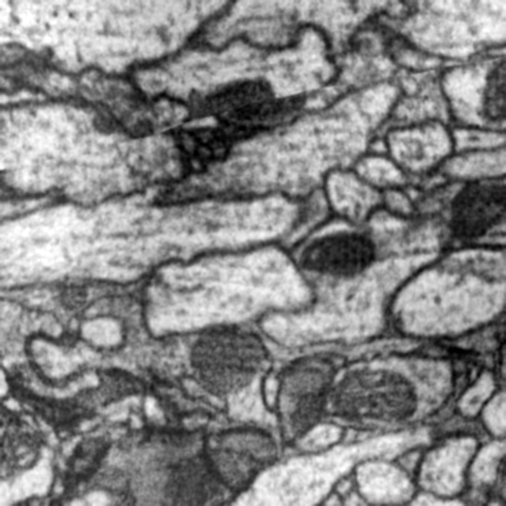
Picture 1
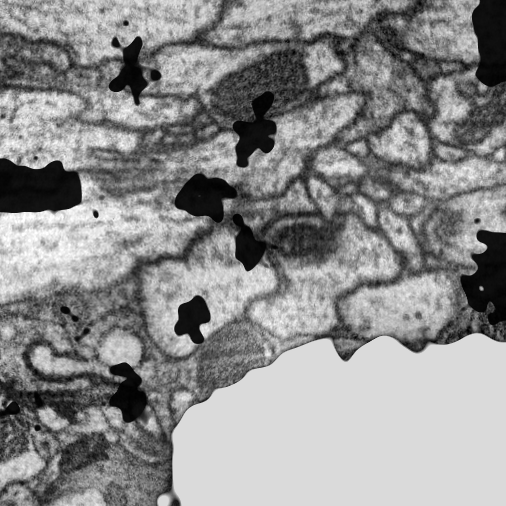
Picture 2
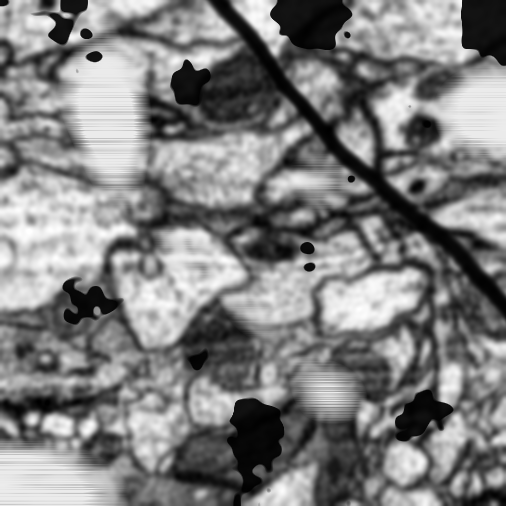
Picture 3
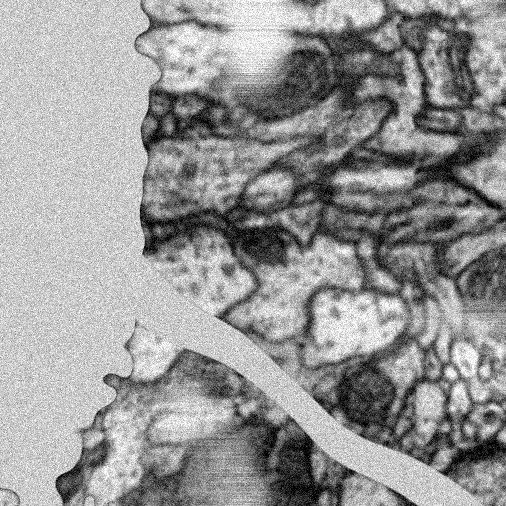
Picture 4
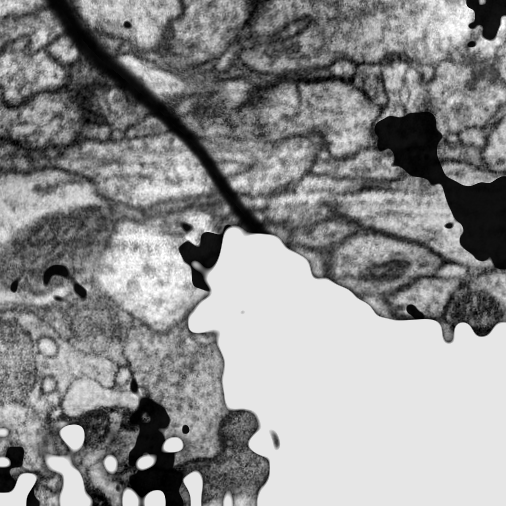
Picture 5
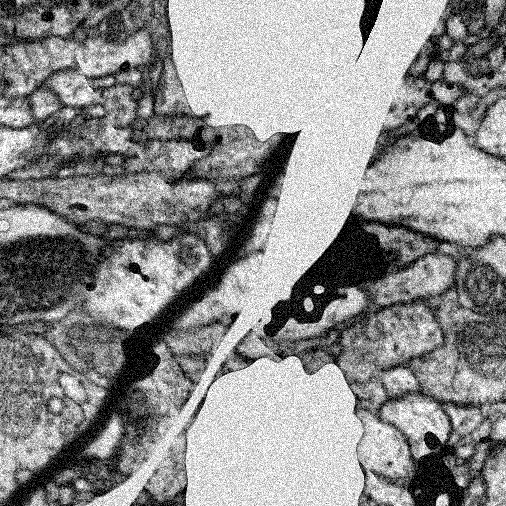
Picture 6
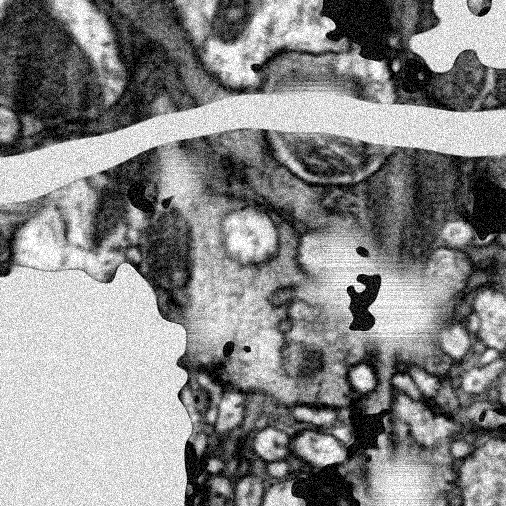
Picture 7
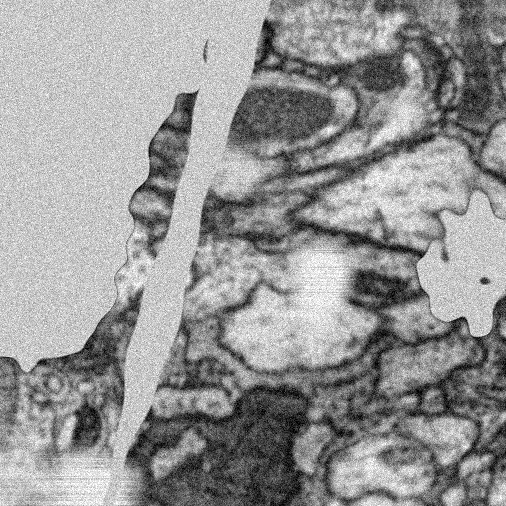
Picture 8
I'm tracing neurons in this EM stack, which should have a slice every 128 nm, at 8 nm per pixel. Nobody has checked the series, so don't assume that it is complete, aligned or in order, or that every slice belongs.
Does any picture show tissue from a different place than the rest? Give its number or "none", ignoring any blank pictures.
7

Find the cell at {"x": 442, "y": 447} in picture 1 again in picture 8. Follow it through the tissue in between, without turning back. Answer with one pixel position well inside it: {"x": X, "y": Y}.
{"x": 453, "y": 435}

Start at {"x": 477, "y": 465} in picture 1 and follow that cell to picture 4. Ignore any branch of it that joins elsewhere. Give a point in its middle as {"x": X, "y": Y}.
{"x": 442, "y": 460}

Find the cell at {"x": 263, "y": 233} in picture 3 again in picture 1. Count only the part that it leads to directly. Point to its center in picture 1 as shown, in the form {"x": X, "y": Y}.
{"x": 359, "y": 274}

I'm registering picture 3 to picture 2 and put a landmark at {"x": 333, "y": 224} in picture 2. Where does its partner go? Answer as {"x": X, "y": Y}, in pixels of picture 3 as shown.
{"x": 321, "y": 235}

